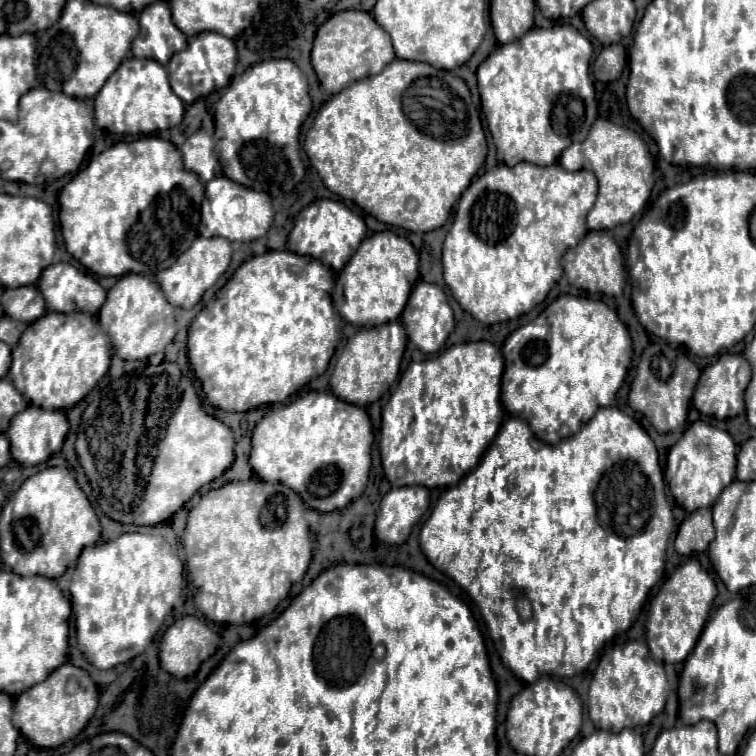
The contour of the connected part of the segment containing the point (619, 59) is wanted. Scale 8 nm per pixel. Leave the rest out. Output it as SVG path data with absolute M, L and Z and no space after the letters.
M620 44L608 46L598 54L598 60L592 68L592 74L600 82L616 80L626 66L626 50Z

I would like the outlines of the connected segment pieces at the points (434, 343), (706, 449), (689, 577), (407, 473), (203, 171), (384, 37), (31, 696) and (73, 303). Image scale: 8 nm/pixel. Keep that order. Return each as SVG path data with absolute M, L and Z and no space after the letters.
M422 280L414 286L414 292L410 294L410 300L408 300L400 320L402 320L402 324L408 332L410 342L414 342L414 346L424 354L438 352L444 346L448 334L454 328L452 308L448 304L448 298L446 298L444 290L438 284L428 284L428 282L422 282Z
M702 420L694 422L682 436L682 440L668 452L664 478L676 504L686 512L698 508L710 508L720 492L734 480L736 470L736 444L726 430L718 430Z
M688 560L682 564L660 588L650 604L650 618L646 624L648 648L658 662L682 662L692 652L706 620L710 606L716 598L716 584L698 560Z
M468 342L452 346L438 356L414 362L400 376L400 384L382 405L381 427L375 433L375 444L382 456L384 474L392 486L452 487L472 472L504 420L500 404L500 378L504 360L500 350L490 342Z
M198 130L194 132L180 148L184 158L184 168L188 172L194 172L202 182L212 180L218 174L218 158L214 154L214 138Z
M344 10L326 20L326 24L318 28L312 48L312 66L318 74L320 86L328 94L338 94L356 80L380 74L394 58L390 34L376 24L370 12L360 10Z
M62 664L44 682L34 684L16 698L14 726L40 748L58 748L72 740L88 720L94 716L98 706L98 686L92 682L86 670L72 664Z
M58 262L42 272L38 288L52 312L88 312L98 314L106 300L106 290L94 276L80 272L72 264Z

